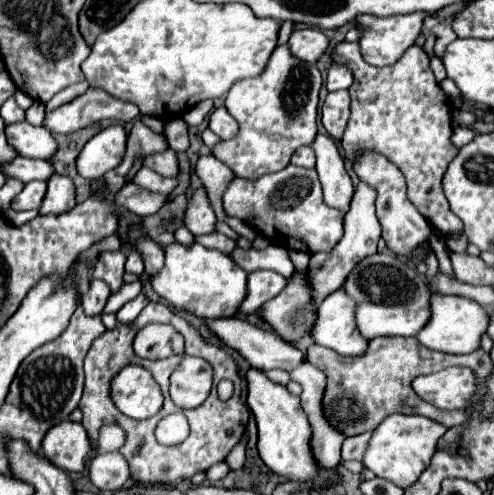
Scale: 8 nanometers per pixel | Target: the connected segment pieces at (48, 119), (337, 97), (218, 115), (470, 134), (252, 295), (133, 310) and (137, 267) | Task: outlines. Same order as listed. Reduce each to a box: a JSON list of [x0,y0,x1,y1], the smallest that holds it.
[[45,88,139,134],[321,90,349,140],[209,106,237,140],[451,127,477,148],[239,270,287,312],[117,294,149,324],[125,250,143,274]]

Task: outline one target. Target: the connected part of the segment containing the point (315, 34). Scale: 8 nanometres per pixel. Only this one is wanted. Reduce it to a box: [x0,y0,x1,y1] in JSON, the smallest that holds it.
[289,28,329,64]

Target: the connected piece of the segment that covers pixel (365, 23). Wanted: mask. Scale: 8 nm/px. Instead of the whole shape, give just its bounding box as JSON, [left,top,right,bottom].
[355,12,433,66]

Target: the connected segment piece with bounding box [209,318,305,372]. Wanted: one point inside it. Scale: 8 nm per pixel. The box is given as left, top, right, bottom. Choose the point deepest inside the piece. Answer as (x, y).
(263, 350)

